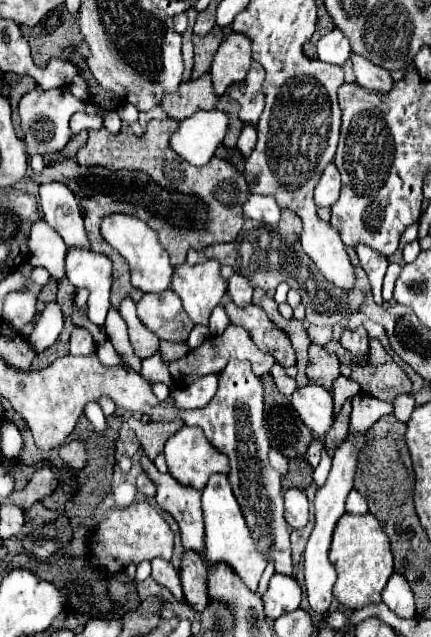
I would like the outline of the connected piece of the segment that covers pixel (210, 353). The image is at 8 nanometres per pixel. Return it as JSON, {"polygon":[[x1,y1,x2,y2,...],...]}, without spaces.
{"polygon":[[230,324,222,336,210,336,210,338,206,338,206,342,204,342,202,346,190,350,184,358,180,358,180,360,176,360,176,362,170,362,172,380,174,380,176,386,184,388,184,386,190,386,194,380,198,380,198,378,202,378,202,376,206,376,206,374,220,374,220,372,226,368,230,356,238,356,240,360,250,360,252,372,254,372,256,376,268,374,270,368,276,364,274,356,262,352,262,350,252,342,250,334,248,334,242,326]]}

